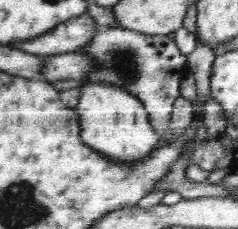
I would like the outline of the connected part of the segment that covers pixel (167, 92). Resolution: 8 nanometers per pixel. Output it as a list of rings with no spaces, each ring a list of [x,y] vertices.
[[[98,27],[90,43],[78,52],[94,62],[94,71],[84,77],[82,85],[104,82],[118,86],[136,96],[146,108],[152,127],[168,125],[172,103],[180,96],[180,81],[188,73],[188,61],[182,55],[172,35],[146,35],[122,27]]]

